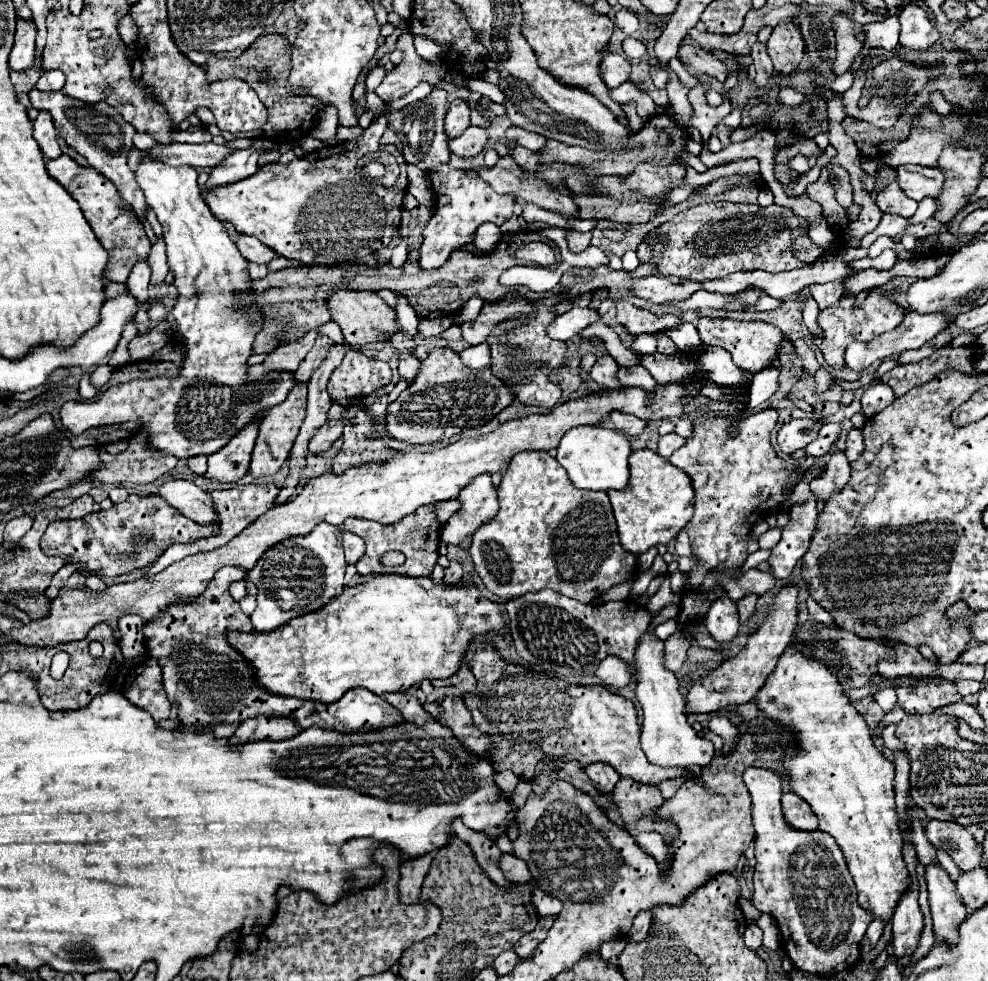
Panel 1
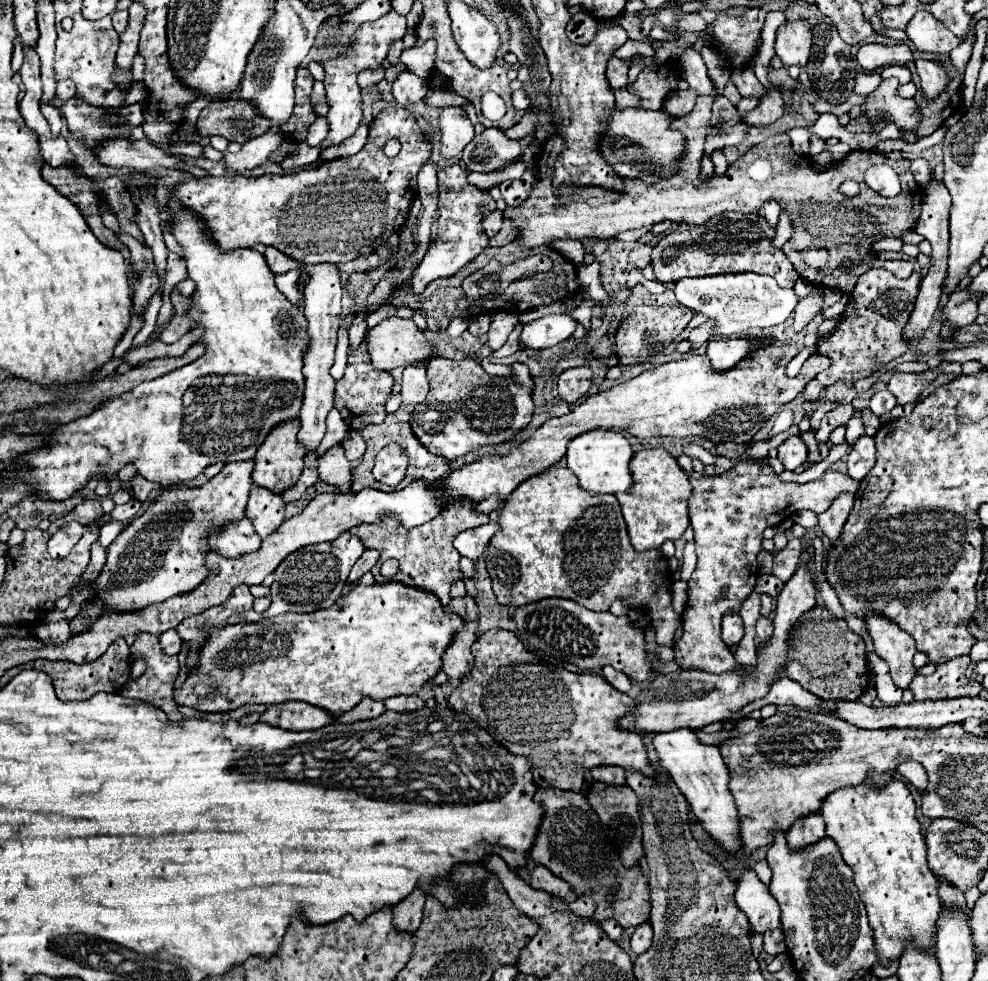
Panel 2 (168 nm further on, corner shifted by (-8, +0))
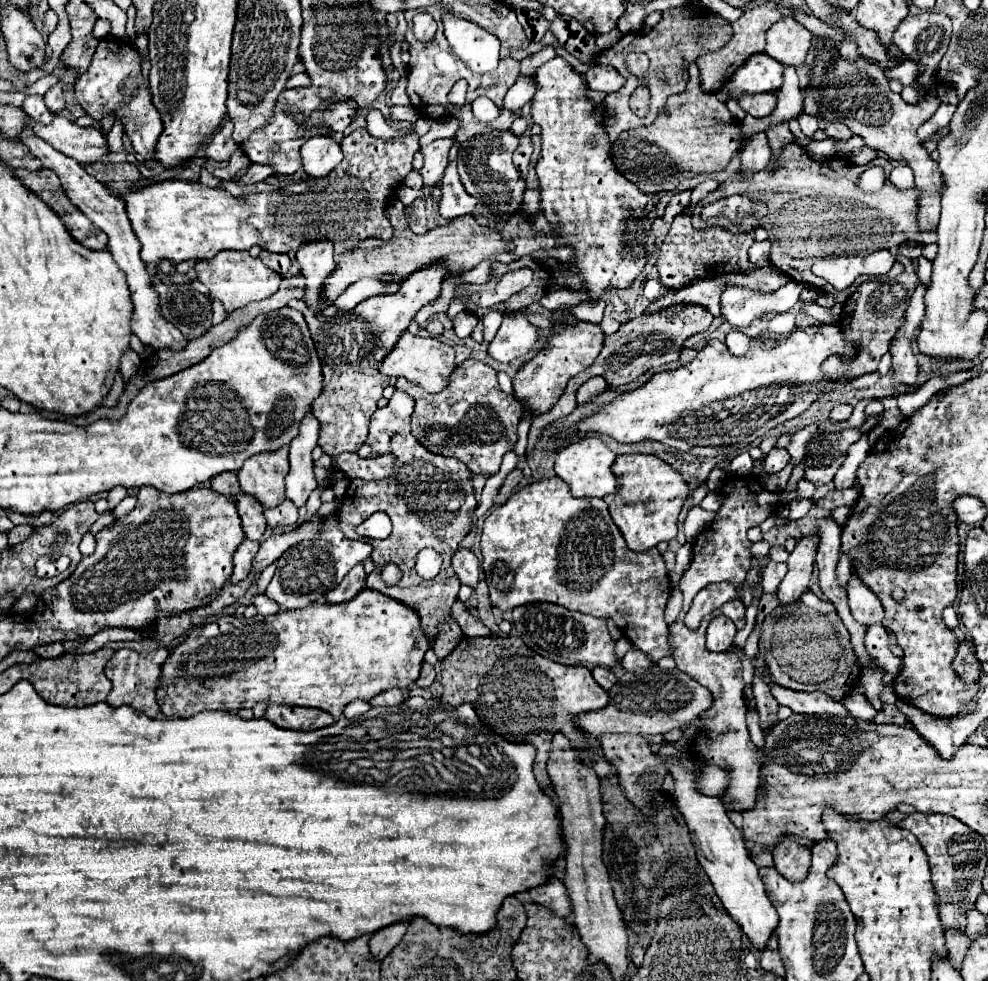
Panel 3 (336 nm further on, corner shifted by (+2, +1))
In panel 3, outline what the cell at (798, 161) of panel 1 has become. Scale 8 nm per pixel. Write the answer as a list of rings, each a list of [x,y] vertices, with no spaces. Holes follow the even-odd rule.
[[[824,139],[824,141],[812,141],[808,147],[806,147],[808,155],[812,159],[828,159],[834,155],[834,147],[832,147],[832,141],[830,139]]]

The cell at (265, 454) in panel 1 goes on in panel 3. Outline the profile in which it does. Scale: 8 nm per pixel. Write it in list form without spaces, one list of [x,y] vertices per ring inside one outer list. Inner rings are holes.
[[[288,449],[246,459],[238,471],[244,493],[258,499],[264,507],[280,505],[284,497],[284,477],[288,475]]]

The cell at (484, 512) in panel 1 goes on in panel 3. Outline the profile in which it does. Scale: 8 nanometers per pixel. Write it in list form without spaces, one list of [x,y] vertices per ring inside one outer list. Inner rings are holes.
[[[458,549],[458,553],[454,555],[454,571],[458,575],[458,579],[476,589],[476,583],[478,583],[478,559],[474,553],[470,553],[468,549]]]

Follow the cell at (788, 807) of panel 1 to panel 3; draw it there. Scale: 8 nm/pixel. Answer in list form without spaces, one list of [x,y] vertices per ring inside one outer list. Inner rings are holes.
[[[778,843],[772,851],[774,869],[788,881],[804,881],[810,869],[810,849],[798,843]]]

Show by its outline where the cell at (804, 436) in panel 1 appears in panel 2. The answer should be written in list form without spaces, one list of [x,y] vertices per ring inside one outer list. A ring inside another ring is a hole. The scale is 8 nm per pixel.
[[[790,436],[778,446],[778,458],[786,470],[796,470],[808,460],[808,448],[800,436]]]

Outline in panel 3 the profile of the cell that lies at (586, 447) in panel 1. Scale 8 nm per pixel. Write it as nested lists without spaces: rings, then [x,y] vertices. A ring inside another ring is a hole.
[[[586,437],[556,453],[554,471],[560,479],[568,483],[574,497],[606,497],[612,491],[616,491],[616,477],[610,471],[614,459],[616,453],[610,451],[600,437]]]

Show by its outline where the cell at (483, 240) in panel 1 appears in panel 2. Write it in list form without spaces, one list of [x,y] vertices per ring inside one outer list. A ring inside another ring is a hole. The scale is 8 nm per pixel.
[[[500,210],[488,212],[488,214],[484,216],[484,232],[486,232],[488,238],[496,236],[498,230],[500,230],[500,226],[502,226],[502,212],[500,212]]]

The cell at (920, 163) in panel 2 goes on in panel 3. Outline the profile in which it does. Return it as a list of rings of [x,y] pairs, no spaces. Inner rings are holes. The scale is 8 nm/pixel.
[[[896,165],[888,179],[890,179],[890,183],[894,183],[896,189],[910,189],[910,187],[914,187],[912,171],[908,171],[908,167],[904,167],[904,165]]]

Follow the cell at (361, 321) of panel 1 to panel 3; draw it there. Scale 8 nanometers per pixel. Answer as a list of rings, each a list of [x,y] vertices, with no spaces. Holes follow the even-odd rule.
[[[406,331],[400,337],[400,343],[396,343],[392,353],[388,355],[388,359],[384,359],[380,373],[388,375],[388,377],[404,377],[410,383],[424,387],[424,391],[428,391],[428,393],[440,393],[442,389],[446,389],[454,369],[456,369],[456,363],[454,363],[452,345],[442,343],[436,337],[418,337],[418,335],[412,335]]]

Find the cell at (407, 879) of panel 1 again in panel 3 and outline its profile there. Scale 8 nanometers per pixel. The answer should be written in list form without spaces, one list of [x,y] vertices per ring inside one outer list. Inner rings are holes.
[[[400,921],[400,923],[394,923],[390,927],[380,929],[380,933],[376,931],[370,937],[370,955],[372,955],[372,959],[382,961],[400,943],[400,939],[406,933],[406,927],[408,927],[408,923]]]

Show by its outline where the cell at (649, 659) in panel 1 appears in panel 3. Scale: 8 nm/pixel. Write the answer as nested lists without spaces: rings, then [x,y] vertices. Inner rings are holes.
[[[666,743],[658,755],[660,757],[678,757],[680,763],[668,765],[668,771],[672,773],[674,783],[676,783],[674,801],[690,829],[698,863],[710,877],[714,891],[720,897],[724,909],[742,927],[742,931],[746,933],[752,947],[762,953],[768,945],[768,939],[772,937],[772,933],[778,927],[778,913],[776,913],[774,905],[770,903],[770,899],[766,897],[764,883],[758,875],[758,867],[752,863],[752,859],[744,847],[742,833],[732,825],[732,821],[728,819],[726,809],[718,797],[706,797],[694,789],[694,783],[698,779],[698,769],[700,769],[700,763],[696,759],[692,759],[686,751],[678,751],[672,743]]]

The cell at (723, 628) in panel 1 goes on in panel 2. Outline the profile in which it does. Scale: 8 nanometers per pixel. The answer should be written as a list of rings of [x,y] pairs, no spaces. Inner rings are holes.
[[[736,612],[724,614],[724,618],[722,618],[722,640],[728,646],[734,646],[742,640],[742,636],[744,636],[744,624],[742,624],[740,614],[736,614]]]

